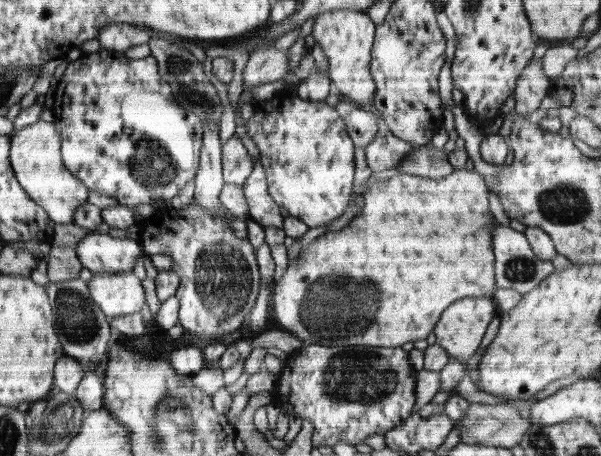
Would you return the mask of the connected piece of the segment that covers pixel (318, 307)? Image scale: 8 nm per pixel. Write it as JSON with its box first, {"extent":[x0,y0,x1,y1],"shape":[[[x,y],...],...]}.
{"extent":[269,169,495,347],"shape":[[[455,169],[450,174],[442,178],[428,178],[416,176],[414,174],[402,174],[391,178],[381,179],[369,186],[363,194],[362,214],[360,220],[352,219],[349,224],[339,231],[323,232],[316,237],[307,247],[302,249],[299,256],[289,263],[289,267],[280,279],[275,281],[269,296],[269,318],[285,330],[295,334],[303,342],[303,347],[310,345],[320,345],[325,347],[335,347],[339,344],[348,343],[349,346],[364,345],[365,347],[401,347],[406,342],[424,340],[435,329],[436,322],[440,314],[453,302],[466,298],[466,296],[491,297],[495,290],[495,260],[492,252],[492,228],[495,226],[495,218],[490,211],[488,201],[490,186],[484,175],[476,170]]]}

